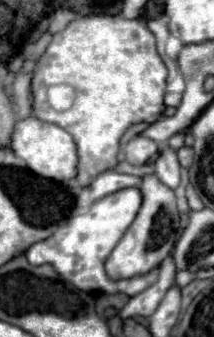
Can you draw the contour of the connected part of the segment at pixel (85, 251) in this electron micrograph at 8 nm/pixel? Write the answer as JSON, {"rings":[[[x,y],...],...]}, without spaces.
{"rings":[[[138,187],[110,193],[94,201],[88,213],[72,219],[68,225],[58,227],[52,237],[34,243],[28,249],[26,259],[30,259],[32,265],[50,263],[66,281],[74,283],[82,291],[126,293],[130,297],[138,295],[158,279],[158,271],[150,271],[150,275],[142,275],[142,279],[126,279],[126,283],[110,283],[110,279],[106,279],[106,271],[102,271],[102,259],[106,259],[106,255],[110,255],[110,251],[114,249],[114,243],[122,239],[122,235],[134,221],[140,205],[142,205],[142,193]]]}

